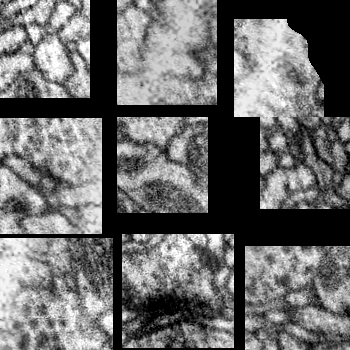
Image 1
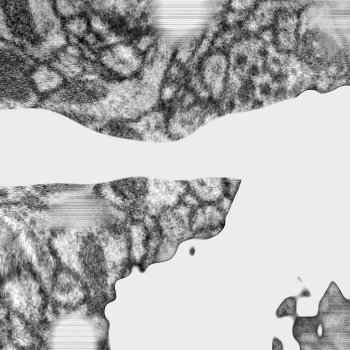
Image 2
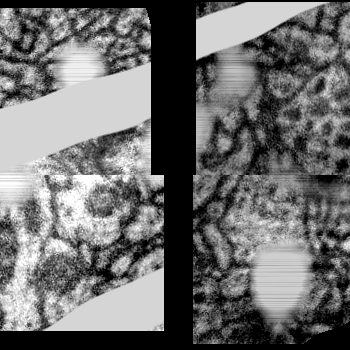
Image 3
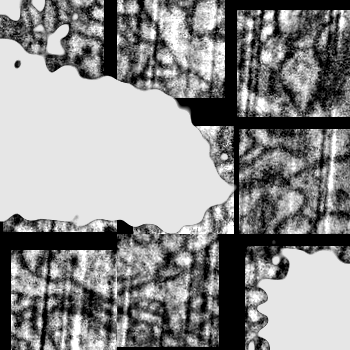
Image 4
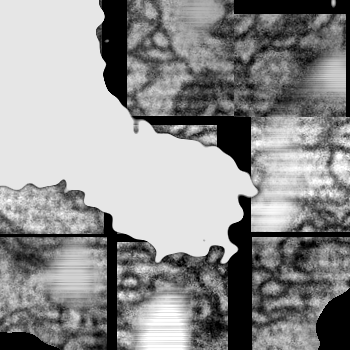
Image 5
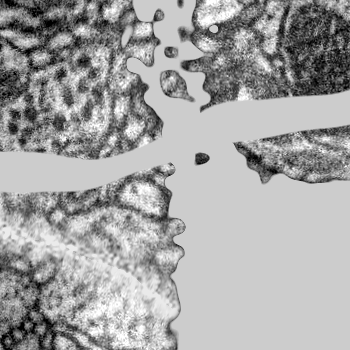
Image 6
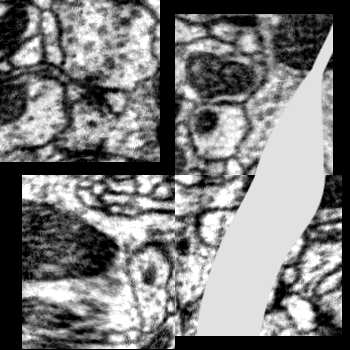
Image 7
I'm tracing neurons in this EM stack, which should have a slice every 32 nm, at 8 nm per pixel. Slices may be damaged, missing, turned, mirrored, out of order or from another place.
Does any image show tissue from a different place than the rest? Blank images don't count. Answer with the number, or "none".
7

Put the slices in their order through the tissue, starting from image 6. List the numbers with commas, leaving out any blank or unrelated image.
6, 1, 3, 2, 4, 5

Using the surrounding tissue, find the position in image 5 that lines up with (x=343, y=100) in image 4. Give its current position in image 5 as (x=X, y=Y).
(x=305, y=108)

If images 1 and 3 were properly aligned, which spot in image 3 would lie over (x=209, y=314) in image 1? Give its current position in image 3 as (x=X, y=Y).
(x=320, y=217)

